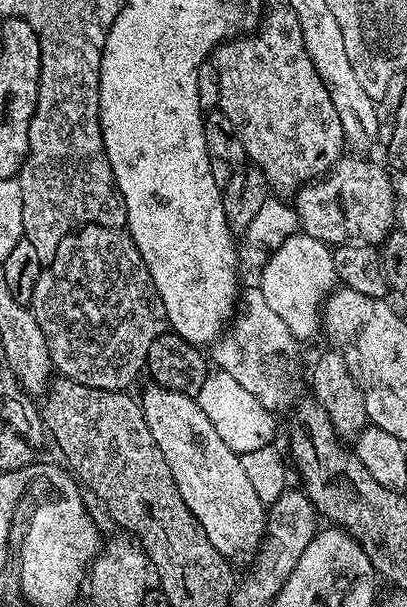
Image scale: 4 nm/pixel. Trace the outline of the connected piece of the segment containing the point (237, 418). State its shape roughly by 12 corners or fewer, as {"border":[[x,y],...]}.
{"border":[[229,373],[198,395],[214,431],[238,454],[271,446],[277,418]]}

